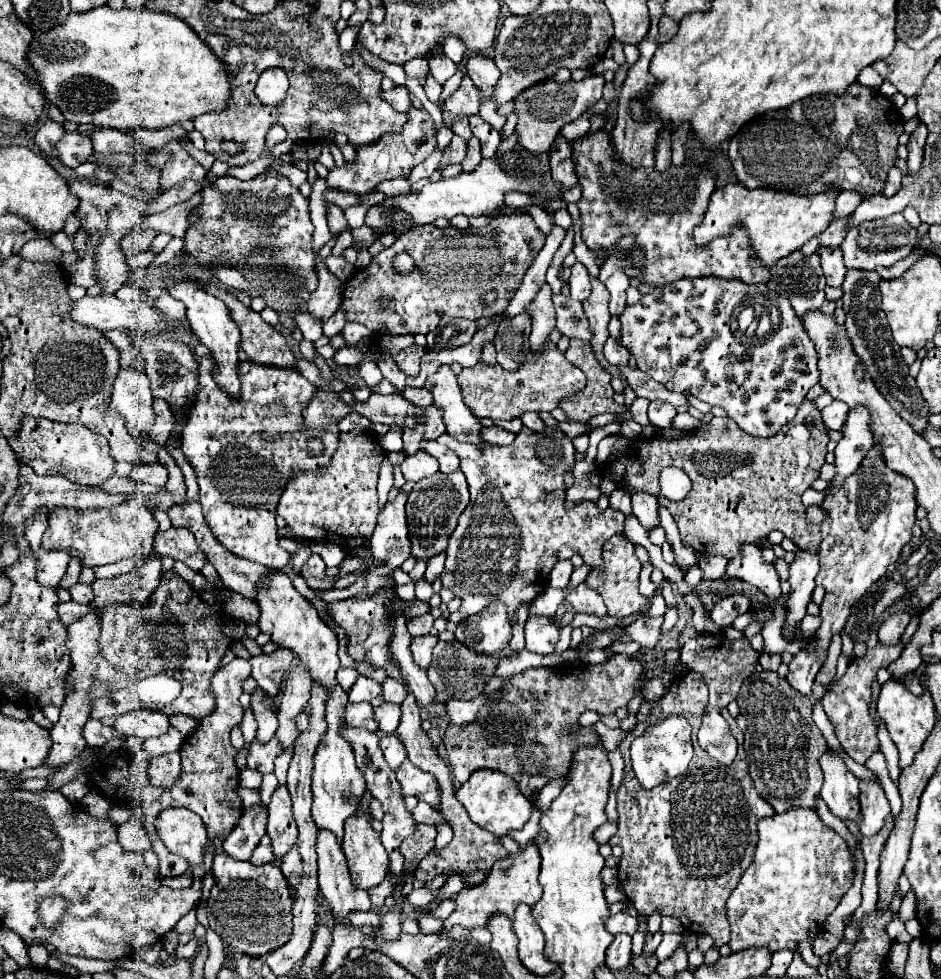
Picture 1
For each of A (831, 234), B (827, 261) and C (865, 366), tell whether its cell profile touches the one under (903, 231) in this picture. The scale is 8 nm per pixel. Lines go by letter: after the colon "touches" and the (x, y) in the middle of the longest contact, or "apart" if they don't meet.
A: touches (843, 238)
B: touches (843, 258)
C: touches (861, 268)

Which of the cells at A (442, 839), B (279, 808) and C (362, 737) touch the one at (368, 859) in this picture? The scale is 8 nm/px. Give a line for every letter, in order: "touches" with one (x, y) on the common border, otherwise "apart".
A: apart
B: apart
C: touches (386, 852)

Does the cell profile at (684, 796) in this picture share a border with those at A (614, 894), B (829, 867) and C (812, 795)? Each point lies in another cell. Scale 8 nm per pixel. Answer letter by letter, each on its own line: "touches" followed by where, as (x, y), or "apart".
A: touches (622, 890)
B: touches (742, 875)
C: touches (754, 785)

